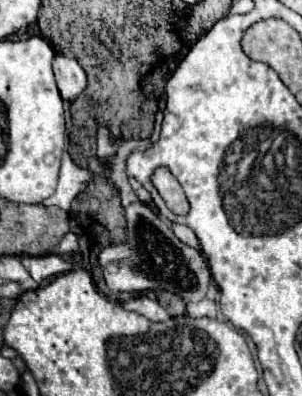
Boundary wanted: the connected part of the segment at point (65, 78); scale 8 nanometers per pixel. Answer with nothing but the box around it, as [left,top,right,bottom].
[52,55,86,101]

